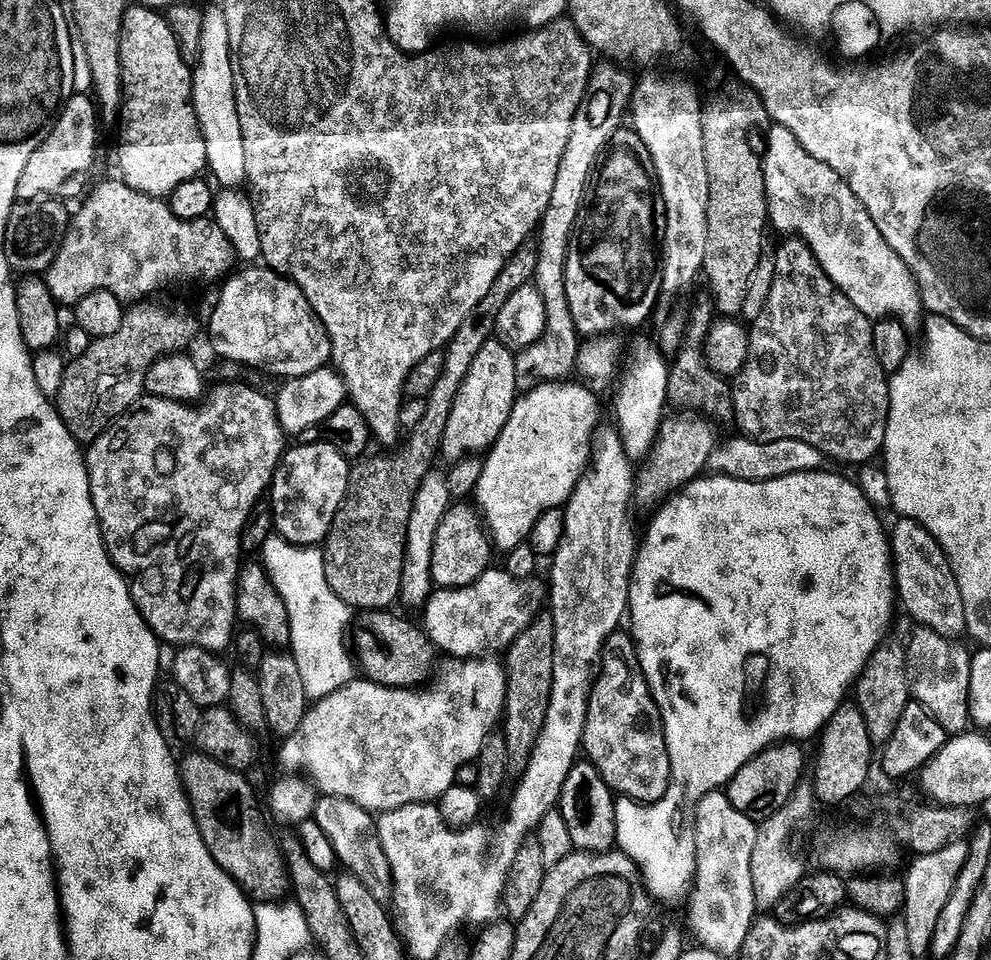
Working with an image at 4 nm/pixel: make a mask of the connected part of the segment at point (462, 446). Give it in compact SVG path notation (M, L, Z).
M495 338L484 341L484 347L470 366L462 384L450 422L446 425L443 455L460 460L471 452L487 453L502 434L506 422L512 416L512 408L518 399L516 386L517 353L510 351Z

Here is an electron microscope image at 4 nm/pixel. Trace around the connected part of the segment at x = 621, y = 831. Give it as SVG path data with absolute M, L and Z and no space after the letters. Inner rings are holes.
M683 762L673 763L671 784L669 793L657 803L643 804L630 798L617 797L615 824L617 849L622 850L636 865L643 868L641 881L649 895L657 902L665 904L667 909L674 910L680 907L683 909L692 897L697 872L700 811L710 794L721 791L723 784L705 779L702 784L704 788L696 788L697 781L690 778Z

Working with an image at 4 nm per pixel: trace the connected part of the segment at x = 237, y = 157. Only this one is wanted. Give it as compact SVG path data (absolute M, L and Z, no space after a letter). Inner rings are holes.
M214 2L214 4L208 5L203 10L200 20L200 38L198 40L198 56L200 60L198 66L193 67L191 73L191 102L199 118L203 136L205 136L209 171L213 172L223 189L239 189L247 183L248 179L248 149L242 136L242 128L240 128L241 109L238 106L236 96L236 74L230 49L232 49L232 40L229 35L225 10L219 3Z

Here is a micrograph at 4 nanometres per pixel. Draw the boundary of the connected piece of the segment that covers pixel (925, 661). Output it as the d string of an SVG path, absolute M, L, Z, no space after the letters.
M917 627L906 644L906 667L910 677L910 692L915 703L923 708L934 704L932 717L950 734L964 734L972 724L970 712L970 668L973 653L960 645L961 641L938 634L929 628Z

